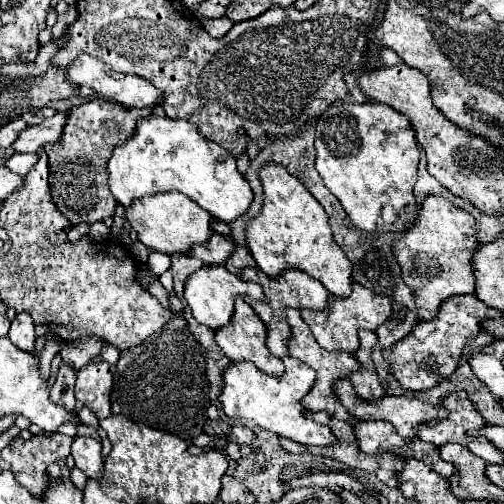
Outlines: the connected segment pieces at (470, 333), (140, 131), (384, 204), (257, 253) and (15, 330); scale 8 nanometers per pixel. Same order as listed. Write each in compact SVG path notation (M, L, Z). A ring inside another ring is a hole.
M452 295L440 305L440 313L436 313L430 321L418 321L414 329L400 339L398 343L382 349L382 357L388 363L390 375L410 391L426 391L434 387L438 381L450 377L458 367L458 359L466 341L470 341L480 331L480 321L500 317L498 309L486 307L476 295Z
M150 115L140 119L134 135L114 149L108 161L108 185L120 205L164 191L180 191L218 221L234 221L252 203L252 189L238 173L236 159L214 141L200 135L190 121Z
M334 103L316 121L314 147L318 173L356 227L400 233L416 221L418 207L412 189L420 151L406 115L386 103Z
M266 163L260 169L260 181L264 189L264 205L260 213L246 223L246 245L256 265L268 277L278 277L282 269L288 267L302 269L310 277L322 281L332 295L348 297L352 291L352 265L344 251L334 243L328 215L322 205L280 163Z
M20 313L14 317L8 339L22 351L26 353L36 353L34 343L36 343L36 333L34 333L34 321L30 315Z

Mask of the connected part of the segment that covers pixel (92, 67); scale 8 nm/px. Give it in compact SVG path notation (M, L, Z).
M80 55L70 67L68 67L68 79L78 83L78 85L86 85L86 87L92 87L98 95L110 99L110 101L116 101L124 107L136 107L136 109L142 109L142 107L154 107L154 105L160 105L164 101L162 97L162 91L158 91L154 85L150 85L150 81L142 79L142 77L134 77L134 75L124 75L124 73L116 73L112 69L108 69L106 63L102 63L100 59L94 59L90 55Z

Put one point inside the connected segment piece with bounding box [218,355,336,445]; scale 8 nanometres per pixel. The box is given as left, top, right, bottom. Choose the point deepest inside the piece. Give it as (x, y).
(273, 402)

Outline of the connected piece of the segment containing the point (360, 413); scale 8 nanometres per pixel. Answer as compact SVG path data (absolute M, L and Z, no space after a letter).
M338 379L334 381L334 395L338 397L338 401L344 405L344 409L360 419L360 421L390 421L394 425L394 429L406 437L406 439L412 439L416 435L414 427L418 423L424 423L424 421L432 421L432 419L444 419L446 417L446 409L442 409L440 405L430 405L430 403L424 403L424 401L418 401L418 399L410 399L410 397L392 397L392 395L384 395L380 397L378 401L364 401L356 395L350 379Z

